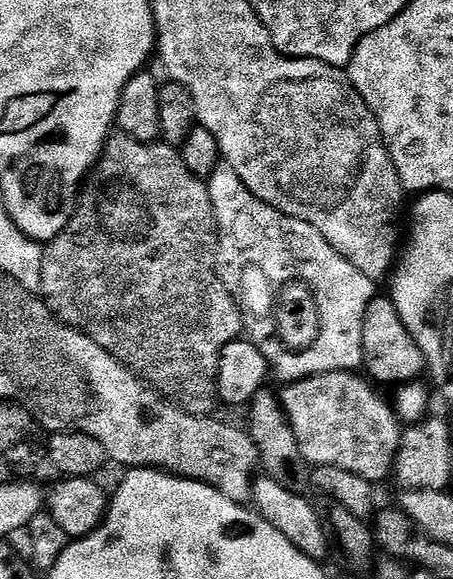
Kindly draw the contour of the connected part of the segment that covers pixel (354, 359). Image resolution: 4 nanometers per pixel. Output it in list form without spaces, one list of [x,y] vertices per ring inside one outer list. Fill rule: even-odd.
[[[323,242],[323,267],[299,267],[311,283],[307,286],[316,294],[317,309],[322,314],[322,336],[314,343],[315,355],[294,358],[292,363],[283,363],[283,371],[287,371],[287,384],[296,383],[298,379],[308,379],[307,363],[315,363],[319,355],[323,355],[323,367],[331,371],[358,372],[363,367],[363,322],[365,309],[369,309],[369,301],[376,298],[376,280],[365,277],[361,269],[357,269],[337,249]]]

